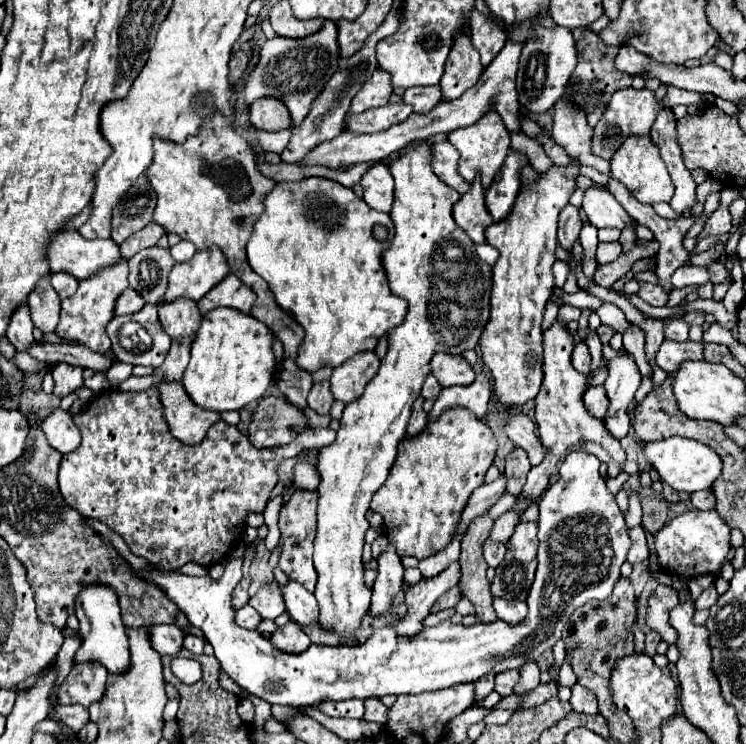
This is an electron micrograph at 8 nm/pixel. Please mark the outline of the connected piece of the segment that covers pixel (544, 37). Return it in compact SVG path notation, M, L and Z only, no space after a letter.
M535 26L535 34L539 36L539 40L531 40L531 44L523 44L519 70L517 70L517 94L521 106L527 112L543 114L565 92L565 86L577 64L577 50L575 50L573 36L567 28L555 26L553 30L547 30L543 26Z

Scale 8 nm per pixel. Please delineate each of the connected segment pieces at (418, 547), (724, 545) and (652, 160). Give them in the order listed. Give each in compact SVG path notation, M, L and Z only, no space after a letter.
M465 408L445 410L439 418L429 422L425 430L419 432L419 436L407 436L399 442L395 464L383 488L375 494L375 500L371 502L371 510L383 516L383 524L385 524L383 534L395 546L401 558L415 556L423 560L437 554L451 542L455 528L459 524L459 516L467 506L469 496L473 494L475 488L483 484L483 476L493 464L495 450L497 450L497 440L489 430L489 426Z
M689 510L669 520L661 530L655 532L655 554L665 572L677 574L683 580L693 576L715 574L729 552L729 528L719 520L715 510Z
M631 136L631 140L623 142L623 148L619 148L619 152L615 152L613 160L611 160L611 174L643 204L657 204L657 202L671 202L673 194L675 194L675 186L669 178L669 172L659 156L659 148L655 148L655 144L651 144L649 136Z

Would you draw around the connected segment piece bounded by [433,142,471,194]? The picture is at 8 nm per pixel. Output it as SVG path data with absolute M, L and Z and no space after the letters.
M449 142L435 144L433 152L433 164L435 164L435 174L451 188L455 188L459 194L469 192L471 184L465 182L459 172L457 172L457 162L459 162L459 152L453 148Z

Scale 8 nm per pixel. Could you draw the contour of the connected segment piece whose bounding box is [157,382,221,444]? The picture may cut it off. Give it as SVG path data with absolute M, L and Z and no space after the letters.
M161 382L157 390L171 434L185 444L199 444L207 430L221 420L221 412L203 410L191 404L181 382Z

